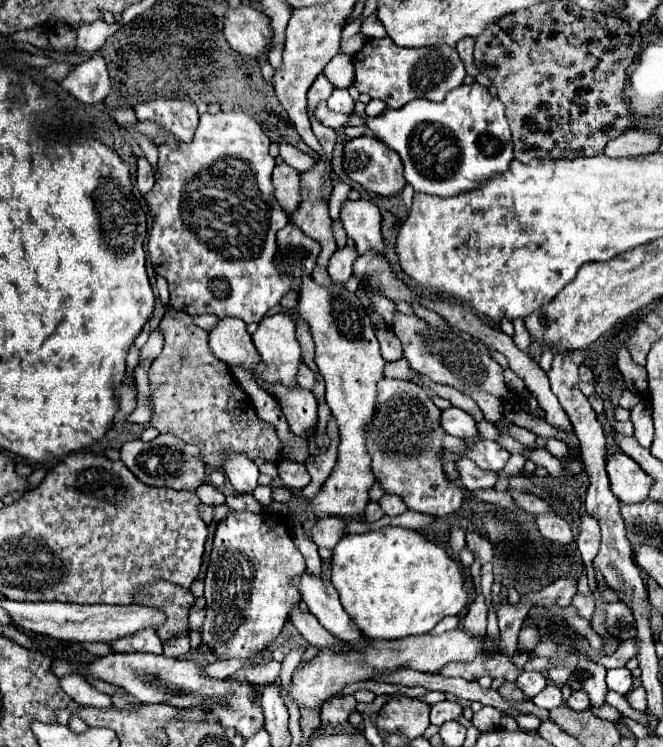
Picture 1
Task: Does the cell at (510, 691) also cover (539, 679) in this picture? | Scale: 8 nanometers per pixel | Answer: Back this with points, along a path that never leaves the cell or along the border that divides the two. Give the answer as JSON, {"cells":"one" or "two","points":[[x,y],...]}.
{"cells":"two","points":[[516,682],[517,687],[519,687],[519,689],[521,689],[521,691],[528,698]]}

